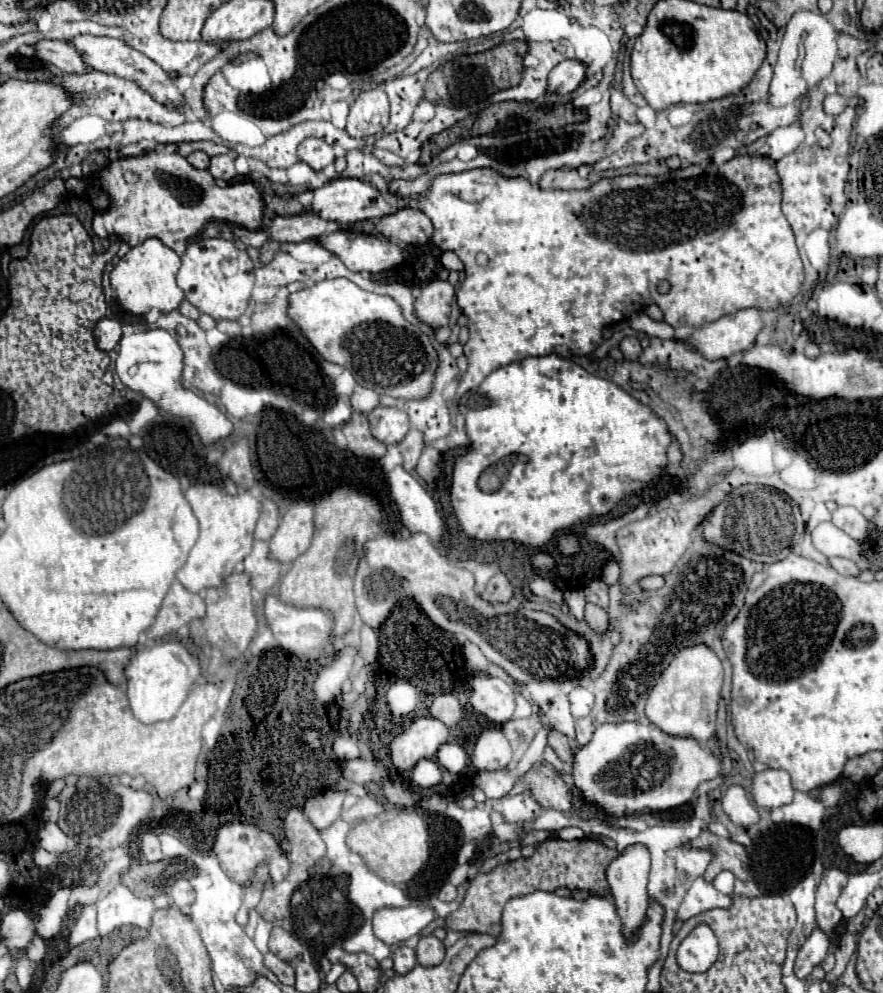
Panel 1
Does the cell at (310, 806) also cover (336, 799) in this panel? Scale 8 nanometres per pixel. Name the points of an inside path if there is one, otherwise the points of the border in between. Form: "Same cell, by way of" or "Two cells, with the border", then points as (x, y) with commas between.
Same cell, by way of (323, 803)

